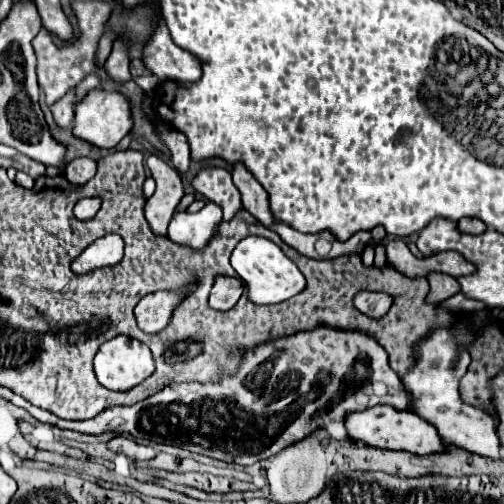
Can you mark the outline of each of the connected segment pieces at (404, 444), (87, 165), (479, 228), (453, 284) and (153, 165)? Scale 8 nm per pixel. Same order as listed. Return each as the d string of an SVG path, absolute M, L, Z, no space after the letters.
M374 405L372 409L360 413L348 413L348 417L344 417L344 429L348 439L378 449L404 449L410 453L428 455L428 453L440 453L446 445L444 439L438 435L438 431L432 425L428 425L426 419L418 417L412 411L400 413L398 409L392 409L388 405Z
M76 157L70 161L70 165L64 169L64 173L70 183L82 185L96 175L96 169L98 169L98 165L90 157Z
M463 217L458 221L458 229L463 233L478 235L486 230L486 225L477 218Z
M432 273L432 277L426 277L426 279L430 283L430 293L428 293L430 303L440 303L460 291L460 285L454 277L448 277L442 273Z
M150 155L146 165L150 167L152 177L156 179L156 191L148 199L144 213L152 231L166 235L170 217L176 211L180 199L184 197L184 183L182 183L180 173L158 155Z

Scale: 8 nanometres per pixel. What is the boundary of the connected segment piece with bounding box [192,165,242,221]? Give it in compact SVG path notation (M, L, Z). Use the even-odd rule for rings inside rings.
M206 165L202 171L198 171L198 175L194 177L192 185L206 199L212 199L214 203L218 203L222 207L224 221L230 221L232 215L238 209L242 209L240 193L238 193L238 189L232 183L230 171L224 169L224 167Z

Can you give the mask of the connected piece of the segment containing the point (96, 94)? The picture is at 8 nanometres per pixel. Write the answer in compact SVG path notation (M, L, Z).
M96 87L88 91L78 103L76 103L76 119L74 119L74 135L80 139L102 147L102 149L112 149L118 145L118 141L130 133L134 121L132 121L132 109L130 109L130 99L124 97L120 91L106 91L102 87Z

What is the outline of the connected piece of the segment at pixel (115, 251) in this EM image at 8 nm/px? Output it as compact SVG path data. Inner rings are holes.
M108 234L97 239L82 255L74 259L74 271L86 273L96 267L108 267L121 261L124 255L124 242L118 234Z

